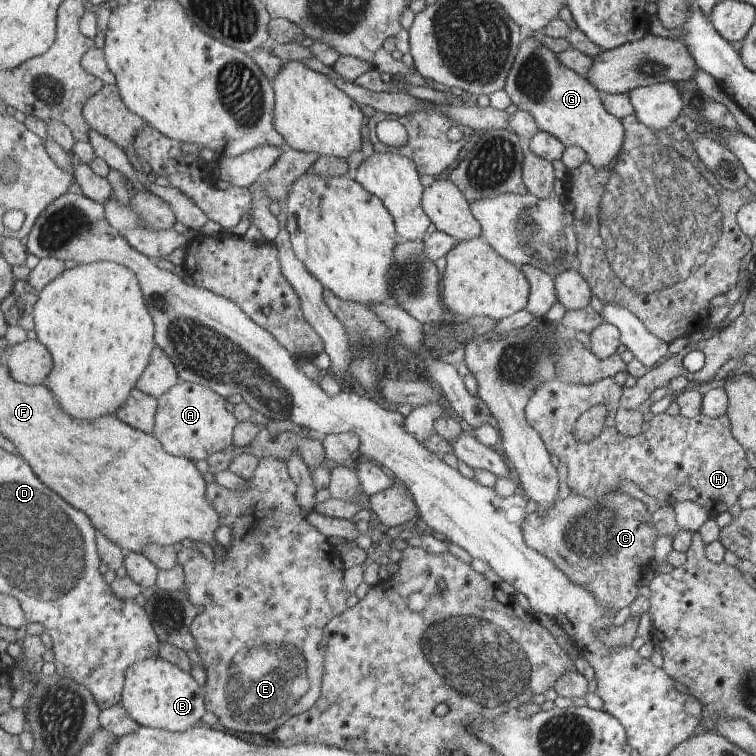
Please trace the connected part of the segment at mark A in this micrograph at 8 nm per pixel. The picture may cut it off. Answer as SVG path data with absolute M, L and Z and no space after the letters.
M181 380L159 399L153 434L174 455L190 458L193 462L207 460L215 452L234 444L234 432L240 422L225 404L227 399L212 388Z

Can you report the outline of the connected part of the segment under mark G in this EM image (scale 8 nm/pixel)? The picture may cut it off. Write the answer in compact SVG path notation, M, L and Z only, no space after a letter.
M524 35L505 91L518 109L531 112L541 131L562 140L567 148L580 146L598 169L608 167L623 151L626 128L604 105L604 94L587 77L560 61L560 56L537 37Z

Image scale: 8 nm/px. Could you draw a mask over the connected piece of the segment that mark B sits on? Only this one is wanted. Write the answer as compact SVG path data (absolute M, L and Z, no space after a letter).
M159 656L138 660L128 668L121 703L140 725L171 732L185 732L201 724L208 711L206 688L197 684L189 672Z

